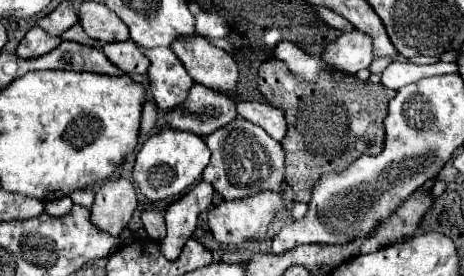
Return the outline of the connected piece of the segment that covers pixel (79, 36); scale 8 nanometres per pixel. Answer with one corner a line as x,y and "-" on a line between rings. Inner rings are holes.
76,23
74,27
70,27
70,29
68,29
66,33
62,33
60,37
62,37
62,39
70,39
70,41
74,41
74,43
82,43
82,45
92,45
92,47
98,47
98,45
100,45
96,39
92,39
92,37
88,37
88,35
84,33
84,29
82,29
80,23

